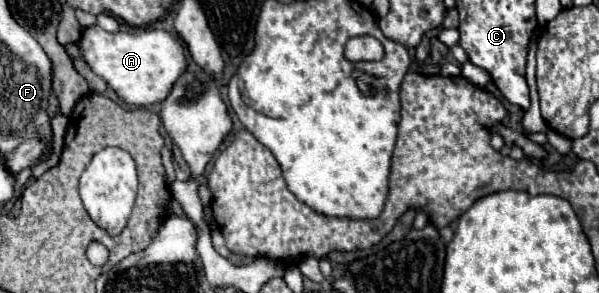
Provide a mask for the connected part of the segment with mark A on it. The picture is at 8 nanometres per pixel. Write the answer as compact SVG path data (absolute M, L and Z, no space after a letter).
M94 24L82 30L78 48L92 72L100 76L122 102L140 108L162 100L162 96L170 92L170 84L174 84L174 80L178 80L178 76L186 68L186 56L180 42L170 32L156 28L142 28L134 34L110 34Z

